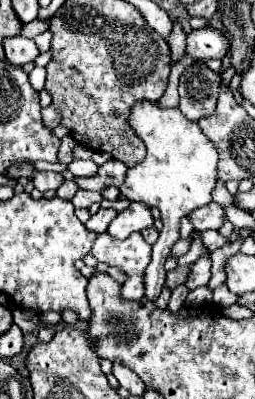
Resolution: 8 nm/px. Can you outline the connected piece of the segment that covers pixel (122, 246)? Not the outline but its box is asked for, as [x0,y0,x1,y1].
[90,234,152,300]

